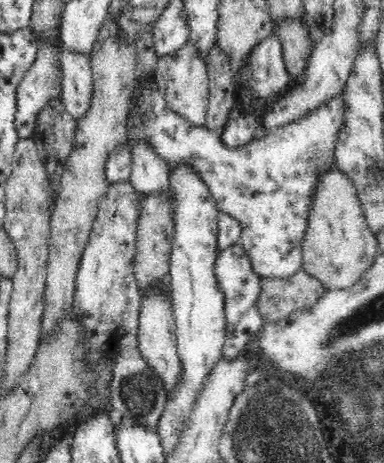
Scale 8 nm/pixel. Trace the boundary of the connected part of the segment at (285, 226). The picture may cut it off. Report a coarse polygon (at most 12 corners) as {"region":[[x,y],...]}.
{"region":[[141,81],[128,141],[188,164],[262,279],[302,268],[339,97],[237,148]]}

